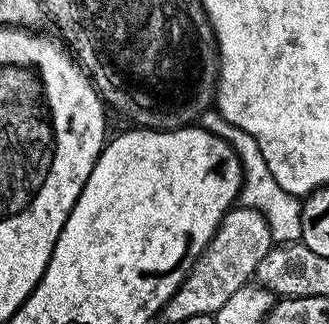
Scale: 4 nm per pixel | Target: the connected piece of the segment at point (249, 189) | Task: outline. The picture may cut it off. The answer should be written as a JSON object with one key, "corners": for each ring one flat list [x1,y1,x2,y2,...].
{"corners":[[223,121,217,122,214,130,216,134,223,137,232,148,238,153,240,164,244,169,244,183,240,189,239,204,246,208,258,209,262,212,270,225,271,237,273,242,278,245,285,243,294,243,301,240,302,217,301,209,303,202,297,195,292,195,282,189,274,175,270,172,270,167,266,164,266,159,262,156,262,151,254,137,246,133,245,130,238,129,233,123]]}

